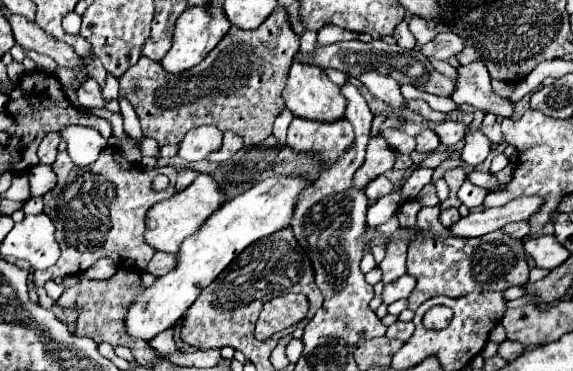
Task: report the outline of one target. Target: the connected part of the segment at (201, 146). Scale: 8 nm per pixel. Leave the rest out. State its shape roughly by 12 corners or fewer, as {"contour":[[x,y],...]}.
{"contour":[[216,126],[190,130],[178,144],[178,158],[204,160],[220,148]]}

